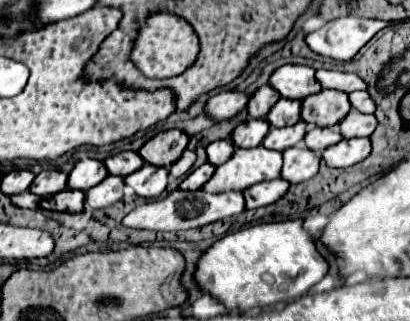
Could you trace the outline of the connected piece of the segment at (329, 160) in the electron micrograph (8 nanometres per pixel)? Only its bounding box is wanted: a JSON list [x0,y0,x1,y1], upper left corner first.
[322,137,372,167]

